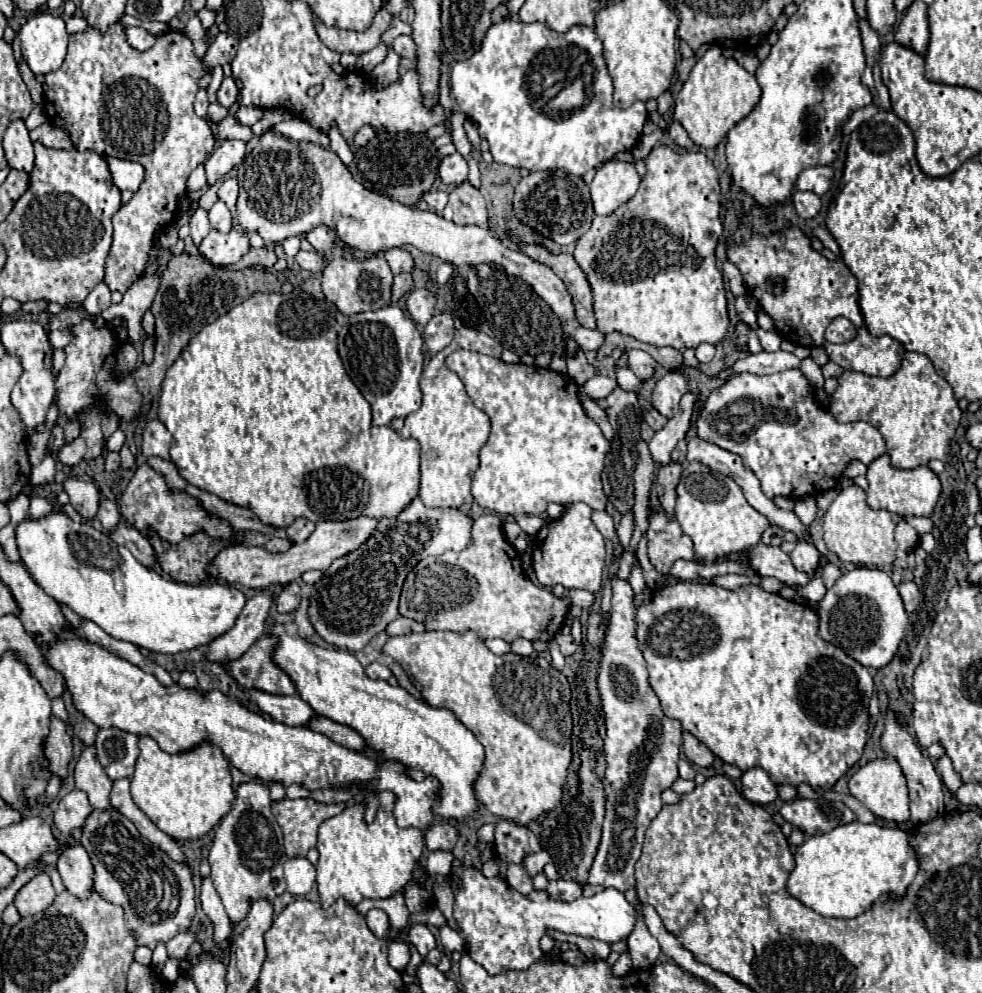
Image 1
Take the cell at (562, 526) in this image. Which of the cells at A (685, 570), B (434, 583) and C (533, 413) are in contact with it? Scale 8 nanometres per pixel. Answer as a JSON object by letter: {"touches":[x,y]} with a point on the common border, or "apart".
{"A":"apart","B":{"touches":[543,586]},"C":{"touches":[583,502]}}

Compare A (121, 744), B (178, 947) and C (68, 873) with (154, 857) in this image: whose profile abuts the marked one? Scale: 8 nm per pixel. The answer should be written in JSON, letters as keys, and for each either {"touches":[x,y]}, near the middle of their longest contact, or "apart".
{"A":{"touches":[101,764]},"B":{"touches":[177,934]},"C":{"touches":[90,862]}}

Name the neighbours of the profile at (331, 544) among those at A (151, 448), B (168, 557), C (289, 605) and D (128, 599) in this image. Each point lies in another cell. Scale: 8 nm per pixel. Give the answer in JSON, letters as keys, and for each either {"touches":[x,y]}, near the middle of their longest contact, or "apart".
{"A":"apart","B":{"touches":[216,556]},"C":{"touches":[286,584]},"D":{"touches":[227,583]}}

